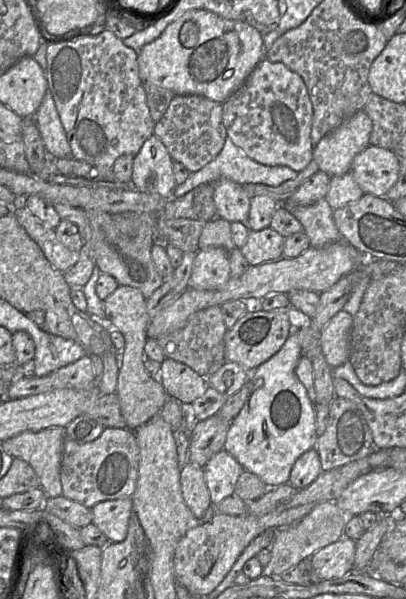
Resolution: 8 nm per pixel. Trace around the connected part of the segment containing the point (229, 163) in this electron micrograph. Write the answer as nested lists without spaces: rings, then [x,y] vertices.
[[[227,136],[223,148],[215,159],[199,171],[190,173],[185,182],[175,187],[173,197],[180,197],[202,184],[213,184],[220,179],[229,179],[240,185],[264,184],[276,187],[285,181],[293,180],[297,175],[298,172],[287,166],[267,166],[252,160]]]

